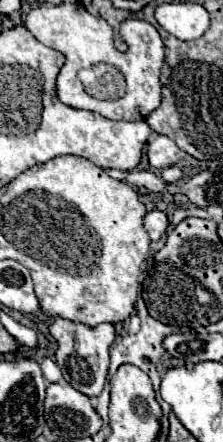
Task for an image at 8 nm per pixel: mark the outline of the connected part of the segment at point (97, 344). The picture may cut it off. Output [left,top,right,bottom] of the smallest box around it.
[50,318,116,398]

